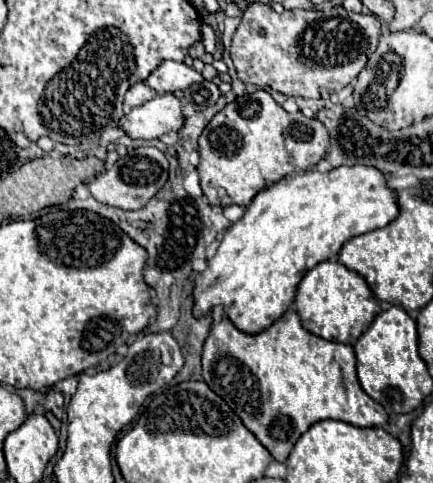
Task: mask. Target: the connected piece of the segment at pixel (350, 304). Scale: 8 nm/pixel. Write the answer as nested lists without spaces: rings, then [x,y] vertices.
[[[329,260],[317,264],[303,276],[297,288],[295,306],[303,326],[309,332],[325,340],[337,340],[345,344],[349,342],[353,344],[363,334],[363,328],[369,326],[373,318],[381,312],[379,300],[371,292],[365,278],[345,268],[341,262],[329,262]]]

